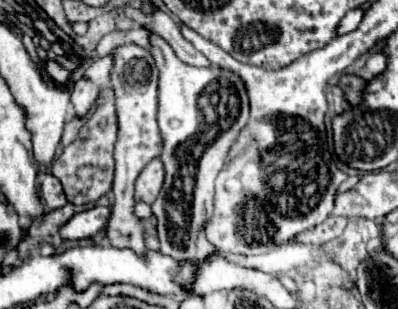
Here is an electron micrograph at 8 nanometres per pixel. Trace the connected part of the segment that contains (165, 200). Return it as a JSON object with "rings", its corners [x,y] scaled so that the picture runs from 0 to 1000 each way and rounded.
{"rings":[[[372,104],[377,129],[377,168],[392,194],[392,214],[402,227],[402,278],[397,278],[397,401],[402,427],[412,440],[412,492],[407,492],[407,524],[417,544],[417,583],[402,634],[382,660],[382,686],[397,706],[397,770],[402,770],[402,809],[422,816],[432,835],[462,835],[472,848],[503,841],[503,828],[523,828],[523,816],[543,816],[543,803],[518,777],[513,764],[513,731],[533,706],[538,686],[538,583],[548,557],[563,537],[568,498],[583,479],[603,414],[623,395],[623,311],[613,265],[573,227],[558,220],[482,220],[462,207],[427,142],[387,110]]]}

